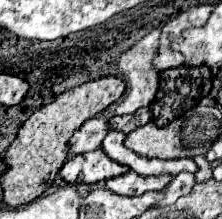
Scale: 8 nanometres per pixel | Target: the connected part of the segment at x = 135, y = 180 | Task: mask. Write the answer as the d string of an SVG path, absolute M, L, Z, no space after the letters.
M126 172L116 178L108 178L104 186L116 194L122 196L138 196L150 190L164 190L166 184L172 180L170 174L160 174L160 176L138 176L136 172Z

